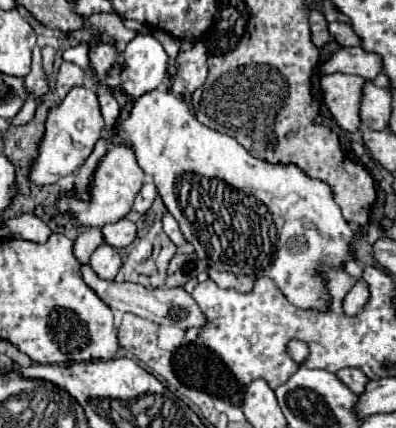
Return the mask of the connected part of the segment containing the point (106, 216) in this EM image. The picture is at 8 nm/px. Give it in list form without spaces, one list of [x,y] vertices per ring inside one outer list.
[[[129,143],[125,145],[115,145],[99,163],[95,175],[93,175],[93,185],[91,185],[91,201],[81,201],[75,191],[63,195],[57,199],[57,209],[61,213],[69,213],[79,225],[93,225],[93,227],[103,227],[107,223],[117,223],[119,219],[123,219],[131,207],[133,207],[133,199],[137,197],[137,193],[143,187],[143,179],[145,173],[143,169],[139,169],[137,161],[135,161],[135,153],[133,147]]]

